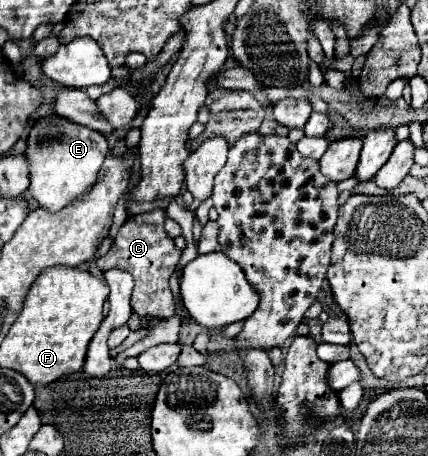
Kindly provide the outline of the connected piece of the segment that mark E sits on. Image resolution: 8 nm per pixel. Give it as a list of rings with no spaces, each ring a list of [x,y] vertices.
[[[58,114],[38,116],[32,122],[26,140],[24,156],[30,168],[30,186],[26,194],[32,196],[40,208],[58,212],[64,206],[80,200],[80,196],[84,196],[92,188],[92,184],[96,184],[98,172],[108,154],[110,146],[100,132],[70,122],[68,118],[62,118]]]

